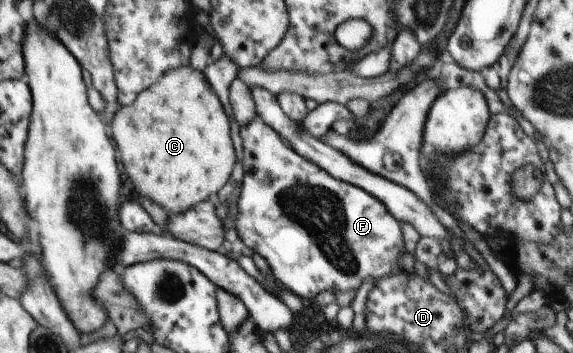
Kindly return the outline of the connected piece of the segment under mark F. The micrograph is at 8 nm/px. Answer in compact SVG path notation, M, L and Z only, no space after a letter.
M258 115L249 125L240 127L240 136L243 144L243 160L244 177L241 185L241 193L238 197L238 214L236 215L236 226L238 236L252 251L257 254L257 257L262 257L268 261L270 272L272 272L276 282L281 288L289 291L296 296L306 299L314 299L314 296L322 290L356 290L364 278L379 279L381 276L397 273L403 270L399 266L398 255L404 251L403 236L399 222L393 217L388 209L372 194L367 193L365 189L358 188L357 185L338 182L338 179L331 177L325 169L321 169L315 165L313 161L309 161L301 154L287 148L280 140L280 136L274 129L266 124L266 121Z

